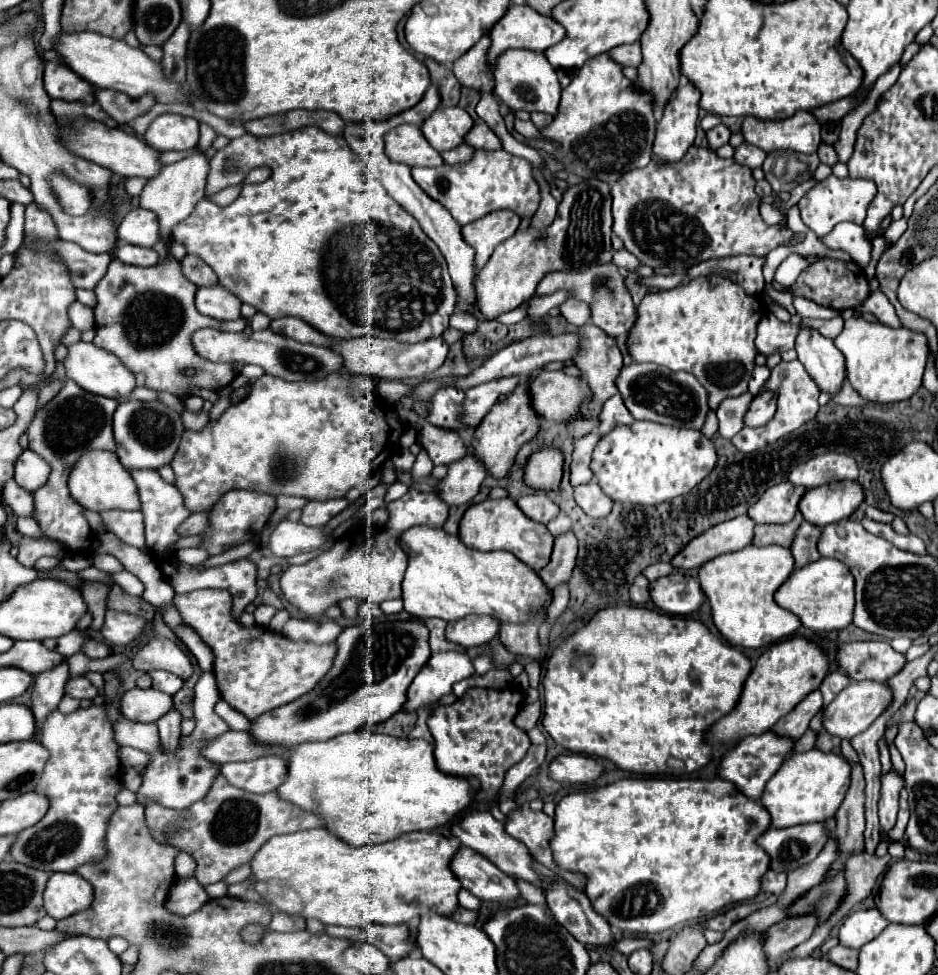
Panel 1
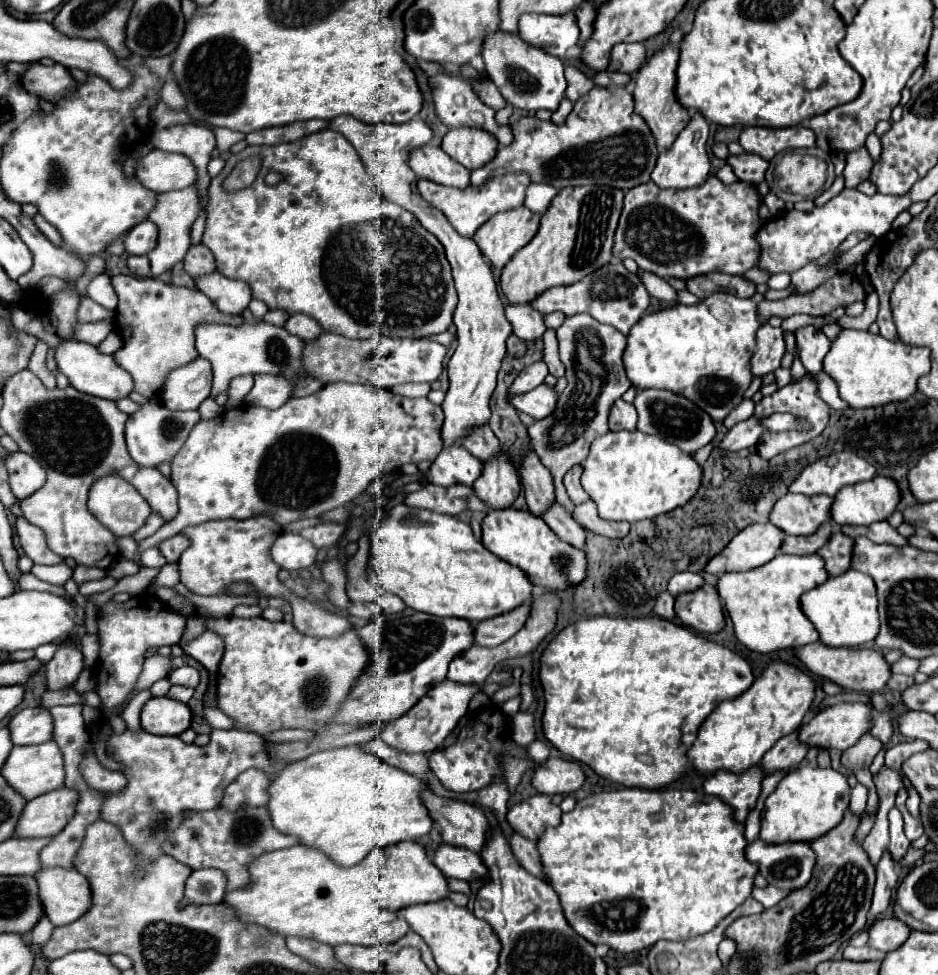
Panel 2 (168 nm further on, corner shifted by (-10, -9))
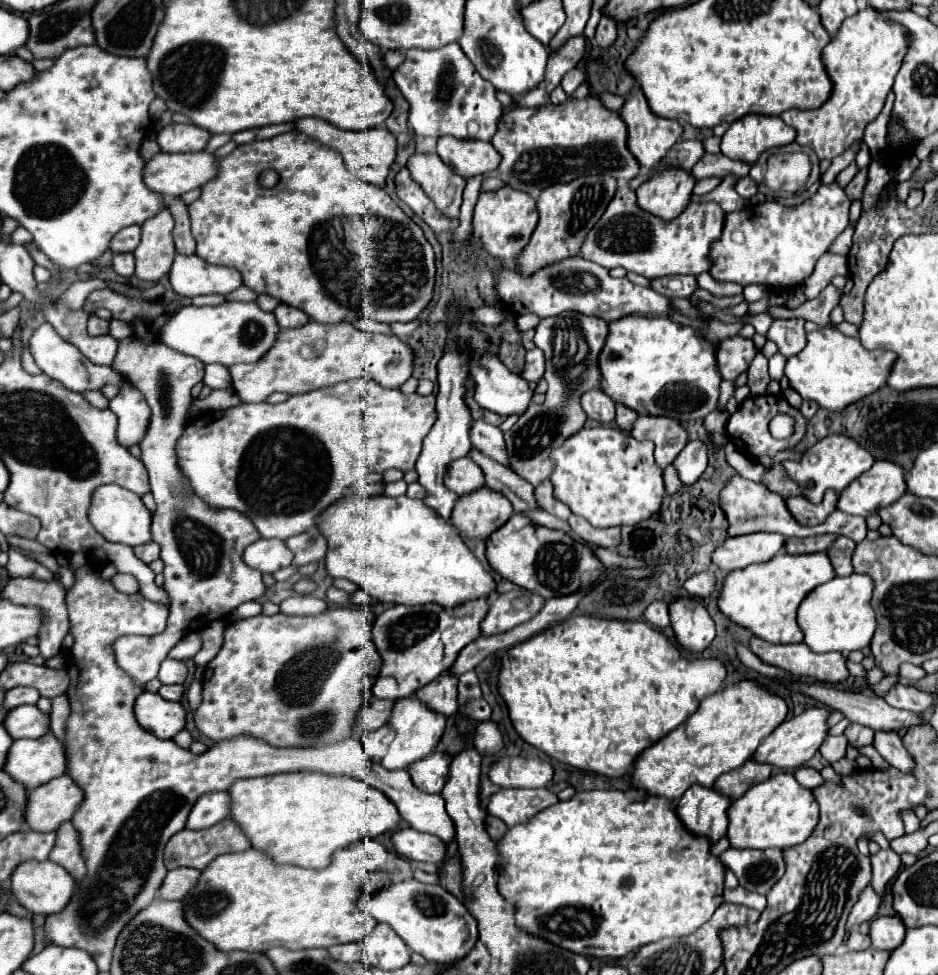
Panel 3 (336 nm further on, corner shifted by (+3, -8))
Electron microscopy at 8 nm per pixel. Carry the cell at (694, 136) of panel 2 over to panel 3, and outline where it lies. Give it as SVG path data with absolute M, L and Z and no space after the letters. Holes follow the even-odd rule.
M655 169L637 189L641 209L663 219L675 219L689 203L697 179L685 169Z

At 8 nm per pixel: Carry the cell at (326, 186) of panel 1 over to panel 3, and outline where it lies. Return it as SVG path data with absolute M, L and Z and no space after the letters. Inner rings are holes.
M289 131L289 133L277 135L273 139L245 143L245 145L239 145L231 155L219 159L217 175L201 187L201 197L189 205L189 215L191 215L191 233L197 241L197 255L203 261L207 261L211 265L227 265L227 267L239 269L245 287L249 287L257 295L269 295L269 297L279 299L285 305L303 309L303 313L307 313L311 321L331 325L337 321L355 323L359 317L369 317L379 323L409 323L409 321L419 319L419 315L433 301L435 277L437 277L435 253L433 253L433 247L429 245L429 241L425 239L421 227L415 225L415 221L409 219L383 189L375 189L375 185L353 177L347 171L347 167L343 165L343 159L339 157L339 153L335 153L333 149L327 149L323 143L315 141L313 137L307 137L305 133ZM265 169L273 169L279 173L279 183L271 189L263 189L257 183L259 173Z

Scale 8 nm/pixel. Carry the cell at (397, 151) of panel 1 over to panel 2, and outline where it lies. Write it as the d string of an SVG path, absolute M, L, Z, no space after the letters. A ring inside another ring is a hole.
M424 144L410 154L410 168L418 178L432 180L436 184L466 188L470 186L470 172L452 160L440 146Z

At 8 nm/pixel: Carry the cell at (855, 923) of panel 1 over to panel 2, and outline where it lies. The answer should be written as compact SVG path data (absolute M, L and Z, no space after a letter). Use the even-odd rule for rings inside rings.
M880 918L870 926L868 946L882 952L892 952L892 950L898 950L908 936L910 936L910 926L906 926L902 920Z

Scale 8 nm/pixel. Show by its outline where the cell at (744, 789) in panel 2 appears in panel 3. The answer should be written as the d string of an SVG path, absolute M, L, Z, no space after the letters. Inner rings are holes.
M691 785L677 803L677 815L689 831L695 835L707 835L717 843L727 833L727 809L731 803L731 797L715 791L713 787L707 789L703 785Z

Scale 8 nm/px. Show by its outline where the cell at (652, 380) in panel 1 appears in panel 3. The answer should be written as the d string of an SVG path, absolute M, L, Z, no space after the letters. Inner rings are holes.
M639 415L629 433L635 439L651 439L655 443L655 461L659 467L673 463L689 441L687 429L671 417Z

